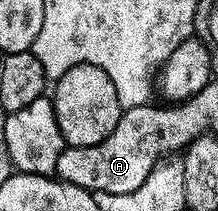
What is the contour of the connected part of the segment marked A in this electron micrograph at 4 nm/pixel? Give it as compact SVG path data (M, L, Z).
M110 134L95 146L72 146L63 149L54 173L57 180L67 181L69 185L81 189L88 189L93 194L124 195L141 187L144 179L148 179L148 175L157 164L159 160L156 158L142 157L142 153L138 153L138 141L114 141L114 136Z

